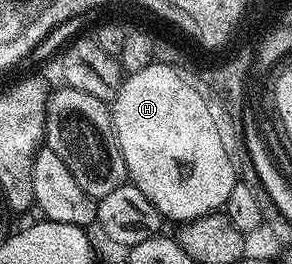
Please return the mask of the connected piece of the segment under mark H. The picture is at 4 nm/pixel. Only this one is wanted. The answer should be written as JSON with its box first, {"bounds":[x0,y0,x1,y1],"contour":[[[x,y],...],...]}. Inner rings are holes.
{"bounds":[110,63,237,223],"contour":[[[154,63],[142,71],[127,74],[115,101],[111,102],[110,112],[116,142],[128,168],[127,180],[154,203],[161,218],[183,223],[223,210],[237,179],[212,122],[213,110],[208,110],[203,95],[175,72],[171,65]]]}

